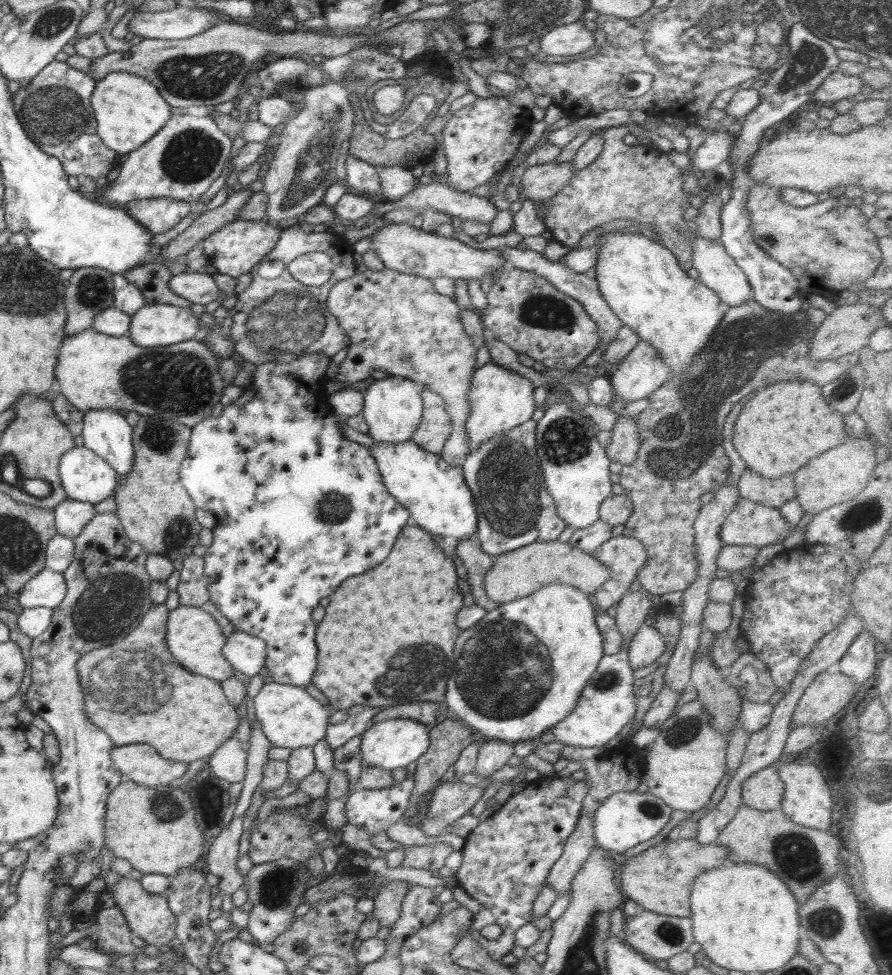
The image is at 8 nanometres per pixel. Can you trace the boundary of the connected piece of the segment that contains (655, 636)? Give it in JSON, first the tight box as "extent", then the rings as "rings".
{"extent":[628,623,666,670],"rings":[[[643,623],[628,644],[629,663],[636,670],[656,662],[666,646],[662,635],[653,627]]]}

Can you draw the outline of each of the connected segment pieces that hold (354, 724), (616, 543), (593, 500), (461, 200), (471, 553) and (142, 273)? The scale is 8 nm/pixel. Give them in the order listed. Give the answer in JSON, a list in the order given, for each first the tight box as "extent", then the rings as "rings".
[{"extent":[324,705,378,750],"rings":[[[354,705],[344,710],[332,711],[324,738],[330,745],[330,750],[336,750],[336,748],[348,742],[350,738],[363,734],[370,724],[370,720],[373,720],[373,716],[378,711],[377,708],[368,705]]]},{"extent":[591,534,647,610],"rings":[[[622,534],[606,540],[591,556],[604,563],[612,573],[592,594],[593,603],[608,610],[629,592],[630,584],[647,561],[647,551],[640,540]]]},{"extent":[535,402,612,530],"rings":[[[565,402],[552,403],[545,410],[545,414],[536,425],[535,439],[540,468],[543,470],[546,490],[552,497],[556,506],[556,515],[560,516],[566,525],[574,530],[586,529],[600,518],[600,506],[605,498],[612,495],[612,482],[610,480],[610,459],[605,448],[600,446],[597,439],[597,427],[590,417],[582,416],[572,411]]]},{"extent":[396,183,499,224],"rings":[[[442,183],[418,184],[412,192],[396,201],[402,209],[432,208],[450,217],[458,216],[464,221],[479,220],[486,224],[491,224],[499,212],[495,203],[490,203],[487,196],[460,192]]]},{"extent":[456,533,500,612],"rings":[[[476,533],[468,540],[460,540],[456,544],[456,556],[462,560],[468,571],[468,582],[471,586],[471,593],[475,598],[475,604],[487,612],[494,610],[500,605],[494,602],[487,594],[483,585],[483,578],[489,572],[496,558],[485,554],[481,550],[481,545],[476,537]]]},{"extent":[122,260,191,308],"rings":[[[160,260],[145,262],[122,276],[140,289],[146,305],[171,304],[182,308],[191,306],[190,301],[178,296],[168,285],[172,274],[166,262]]]}]

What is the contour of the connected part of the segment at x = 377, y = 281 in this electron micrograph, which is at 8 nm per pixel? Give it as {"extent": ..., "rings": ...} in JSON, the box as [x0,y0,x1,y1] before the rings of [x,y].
{"extent":[327,267,477,466],"rings":[[[384,267],[379,271],[367,269],[364,273],[357,272],[352,278],[336,282],[327,294],[327,308],[337,318],[351,343],[333,380],[347,386],[371,378],[370,373],[373,370],[382,370],[390,375],[410,379],[439,394],[444,399],[446,414],[449,414],[452,421],[452,432],[439,455],[448,464],[459,466],[469,453],[464,425],[469,415],[467,390],[475,371],[477,350],[472,337],[464,330],[460,318],[461,307],[456,305],[454,298],[436,292],[432,281],[420,275],[404,274]]]}

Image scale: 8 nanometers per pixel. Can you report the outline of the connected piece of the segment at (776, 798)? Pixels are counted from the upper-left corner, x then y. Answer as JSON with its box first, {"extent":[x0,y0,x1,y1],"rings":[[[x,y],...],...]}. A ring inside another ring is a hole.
{"extent":[741,766,785,811],"rings":[[[776,766],[757,770],[741,785],[744,805],[763,811],[781,808],[785,784],[780,780]]]}

